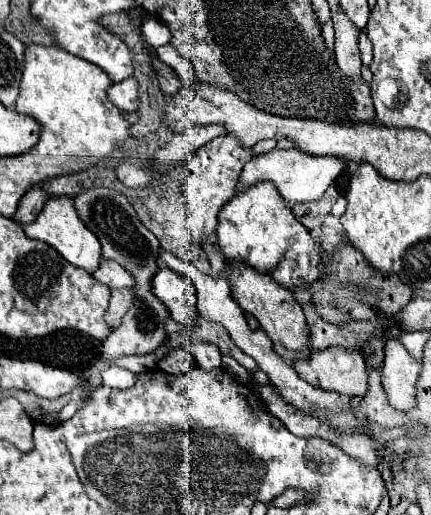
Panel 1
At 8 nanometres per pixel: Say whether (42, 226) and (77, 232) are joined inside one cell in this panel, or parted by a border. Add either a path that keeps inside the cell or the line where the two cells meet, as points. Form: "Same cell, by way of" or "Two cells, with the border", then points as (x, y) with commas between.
Same cell, by way of (63, 225)

